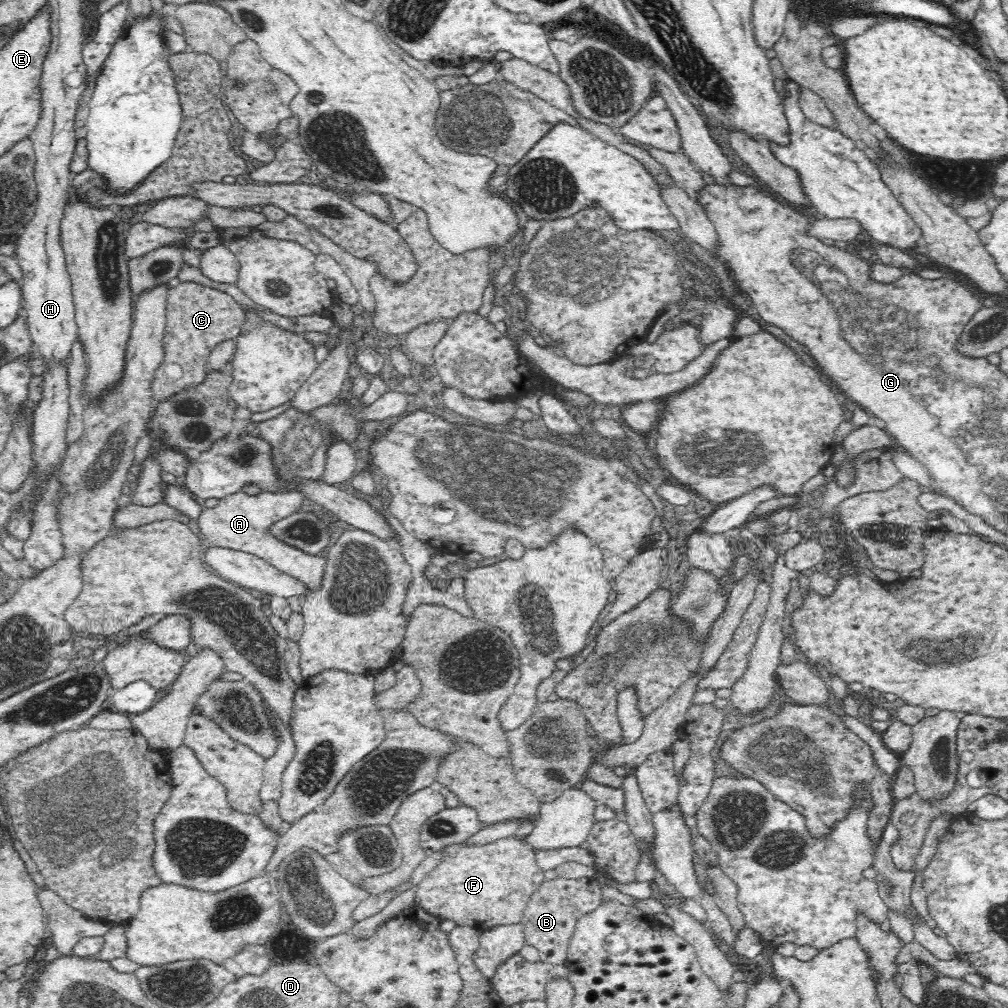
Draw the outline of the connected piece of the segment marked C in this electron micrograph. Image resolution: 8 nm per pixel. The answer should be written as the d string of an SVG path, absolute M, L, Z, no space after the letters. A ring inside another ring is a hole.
M181 281L174 288L169 288L167 298L167 323L163 338L165 356L154 370L154 378L150 382L152 399L156 404L188 387L203 383L208 371L207 358L212 349L240 334L246 314L228 293L194 282Z

